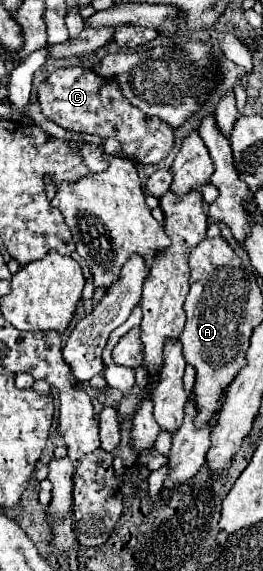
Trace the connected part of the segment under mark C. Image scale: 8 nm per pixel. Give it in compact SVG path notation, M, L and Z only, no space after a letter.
M58 68L38 88L38 104L42 114L54 124L86 134L98 134L102 138L116 138L122 144L122 154L138 164L158 164L164 160L174 144L172 128L136 110L118 90L114 80L100 78L94 70L86 68Z

